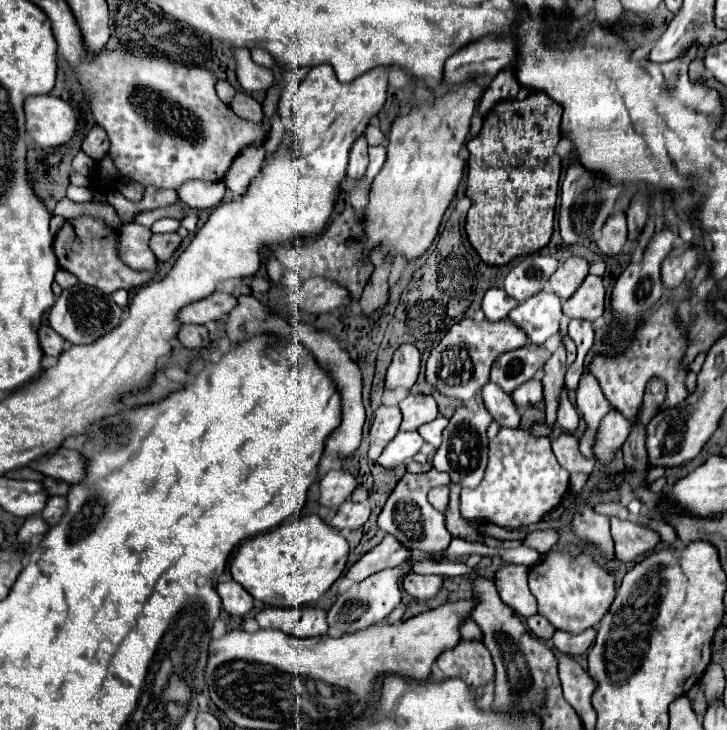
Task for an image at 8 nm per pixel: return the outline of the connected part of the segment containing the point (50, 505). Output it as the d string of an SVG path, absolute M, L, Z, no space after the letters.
M51 496L51 498L47 500L47 506L45 506L45 510L41 512L41 516L45 518L45 522L47 522L49 526L55 526L55 524L63 518L65 510L67 510L67 498L65 498L65 496Z

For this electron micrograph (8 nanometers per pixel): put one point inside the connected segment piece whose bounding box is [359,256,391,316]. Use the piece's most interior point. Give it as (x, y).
(376, 294)

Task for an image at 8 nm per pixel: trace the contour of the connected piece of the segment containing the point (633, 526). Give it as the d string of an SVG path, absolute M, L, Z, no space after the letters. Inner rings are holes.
M611 518L611 536L615 542L615 554L621 562L631 562L659 546L659 534L637 522Z

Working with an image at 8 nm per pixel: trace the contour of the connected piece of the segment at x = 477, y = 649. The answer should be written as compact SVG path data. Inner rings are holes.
M461 642L437 658L443 678L461 678L469 688L481 688L495 678L495 666L483 642Z

